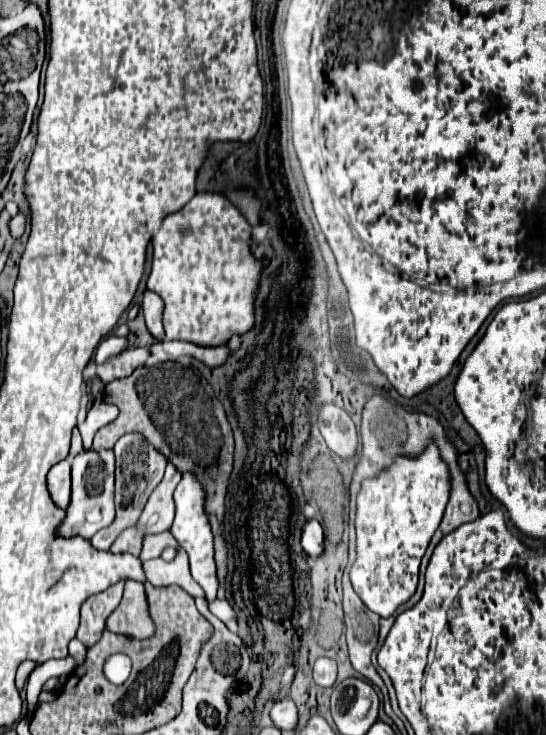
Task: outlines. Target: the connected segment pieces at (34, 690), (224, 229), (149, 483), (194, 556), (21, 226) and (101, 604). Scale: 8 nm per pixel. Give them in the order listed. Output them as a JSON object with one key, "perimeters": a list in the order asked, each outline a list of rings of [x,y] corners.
{"perimeters":[[[[72,655],[64,657],[64,659],[50,659],[46,663],[42,663],[28,679],[28,685],[26,685],[26,705],[28,705],[28,717],[32,717],[38,701],[38,691],[42,691],[44,683],[50,679],[50,677],[56,677],[56,675],[66,675],[66,673],[72,673],[76,669],[76,661],[72,659]]],[[[196,193],[178,213],[168,215],[152,237],[154,259],[148,289],[164,299],[166,339],[182,339],[198,345],[226,345],[230,337],[244,335],[254,327],[254,301],[260,287],[264,261],[252,253],[252,227],[232,201],[220,193]]],[[[140,433],[122,435],[114,445],[114,453],[116,453],[116,521],[120,521],[124,527],[132,527],[132,523],[138,523],[138,517],[142,515],[142,509],[150,493],[162,481],[166,459]]],[[[190,471],[188,475],[182,475],[182,481],[174,491],[174,501],[176,501],[176,519],[174,519],[174,525],[170,531],[190,557],[192,577],[204,589],[206,599],[214,601],[216,593],[218,593],[218,573],[216,573],[216,561],[214,561],[214,535],[212,535],[208,513],[206,513],[204,483],[200,481],[200,477],[194,471]]],[[[18,213],[16,217],[12,217],[12,221],[10,221],[10,237],[20,237],[22,233],[24,233],[24,229],[26,229],[26,215],[22,215],[22,213]]],[[[122,579],[120,583],[108,587],[106,591],[90,597],[84,605],[82,605],[82,621],[80,621],[80,629],[78,629],[78,639],[86,645],[92,647],[104,631],[104,623],[108,619],[108,615],[118,607],[120,599],[122,599],[122,591],[124,591],[124,583],[126,579]]]]}

